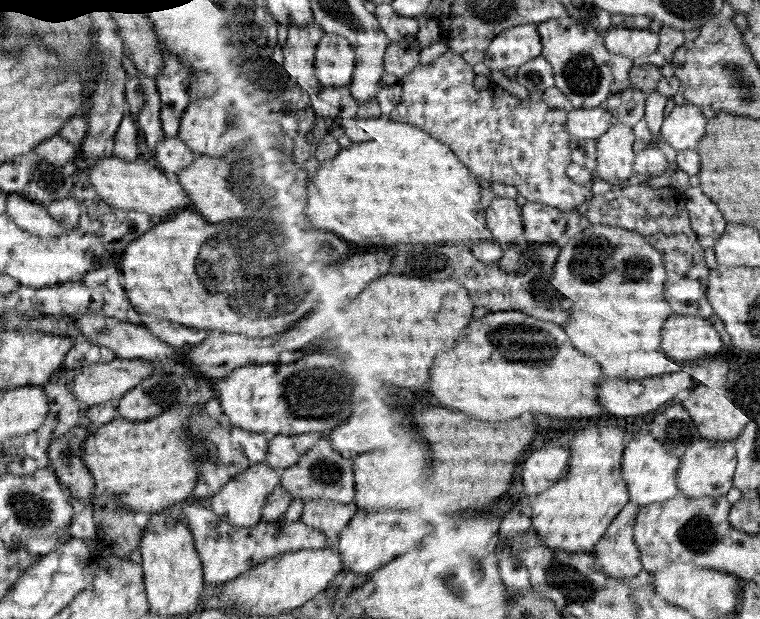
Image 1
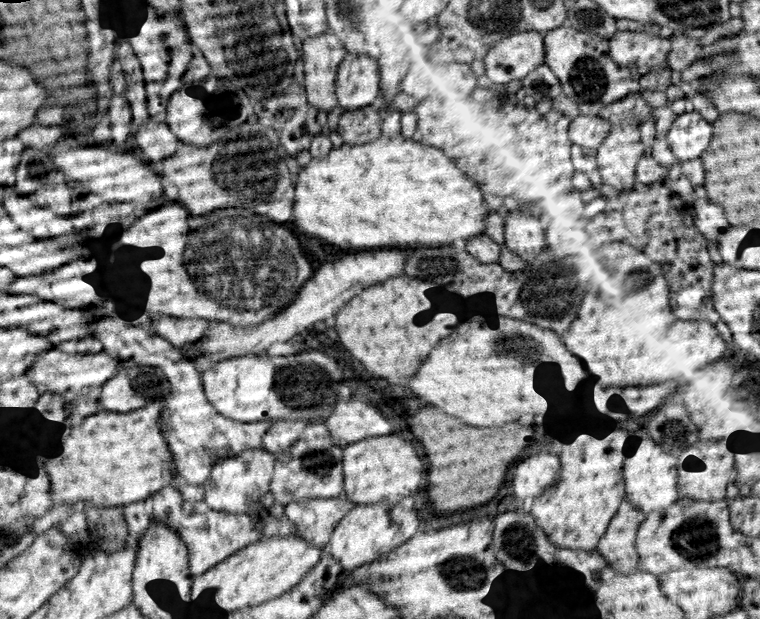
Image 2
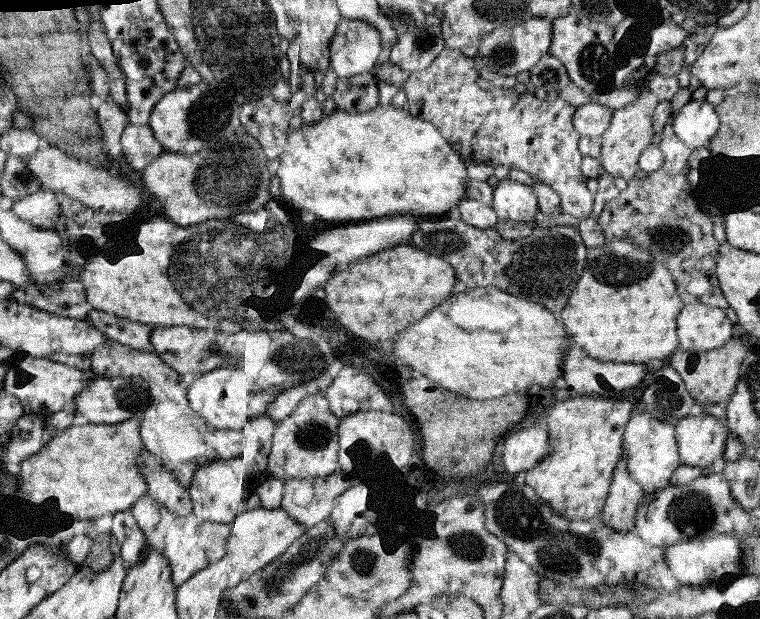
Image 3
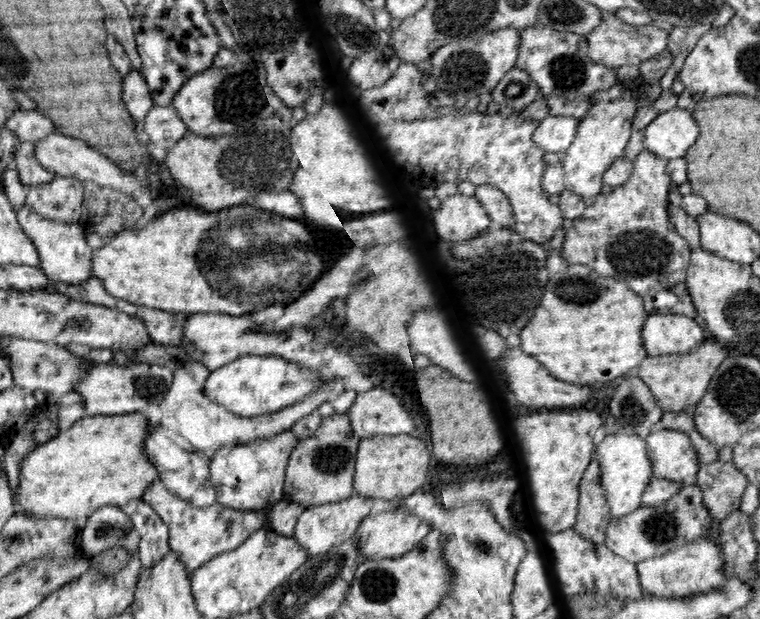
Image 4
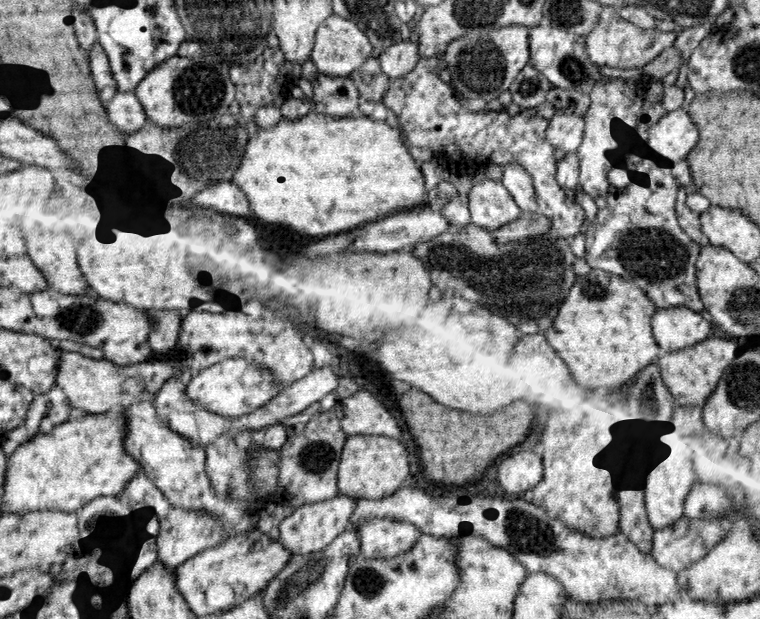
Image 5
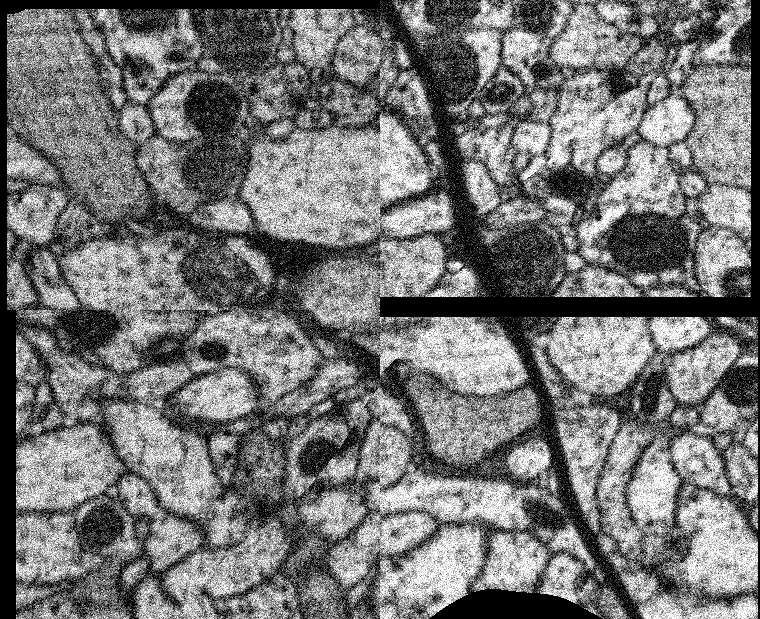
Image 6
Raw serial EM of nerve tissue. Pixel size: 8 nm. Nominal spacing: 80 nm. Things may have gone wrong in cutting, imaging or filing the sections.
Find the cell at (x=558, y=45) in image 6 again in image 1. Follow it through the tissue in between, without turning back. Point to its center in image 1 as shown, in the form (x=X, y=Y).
(x=633, y=43)

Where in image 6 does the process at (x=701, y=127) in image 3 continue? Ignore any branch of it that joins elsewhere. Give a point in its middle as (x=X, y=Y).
(x=666, y=124)

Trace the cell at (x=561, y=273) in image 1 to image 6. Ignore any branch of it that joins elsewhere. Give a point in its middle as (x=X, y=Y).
(x=600, y=345)

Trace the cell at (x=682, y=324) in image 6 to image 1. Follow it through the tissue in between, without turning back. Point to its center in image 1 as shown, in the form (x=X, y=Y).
(x=686, y=339)

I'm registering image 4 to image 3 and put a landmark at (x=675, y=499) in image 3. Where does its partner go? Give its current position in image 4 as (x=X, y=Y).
(x=644, y=514)

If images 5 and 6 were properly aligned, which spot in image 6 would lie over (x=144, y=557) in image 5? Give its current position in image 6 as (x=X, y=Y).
(x=145, y=559)

